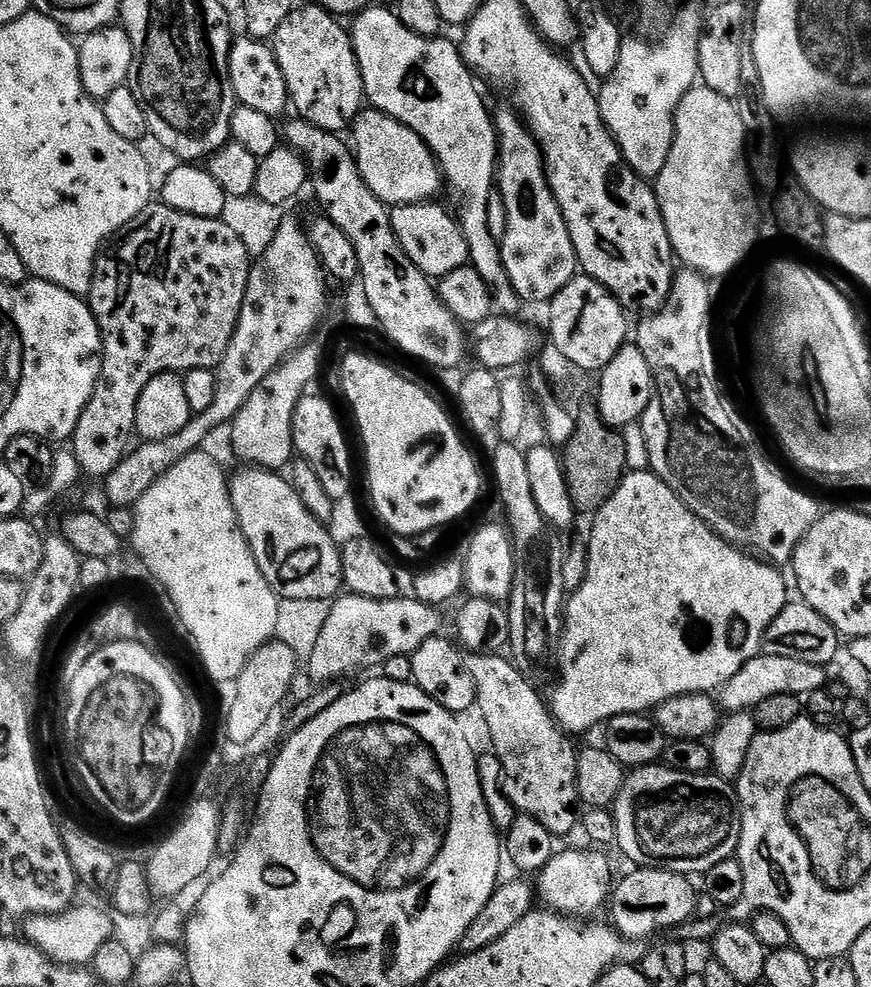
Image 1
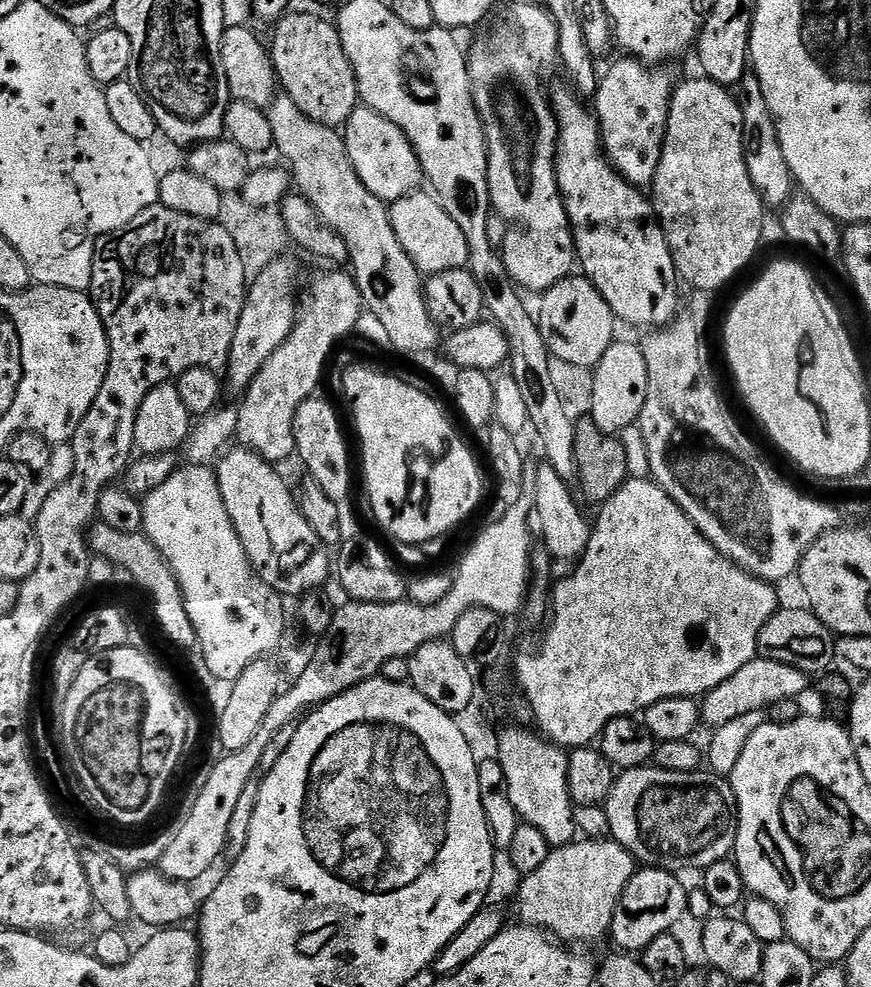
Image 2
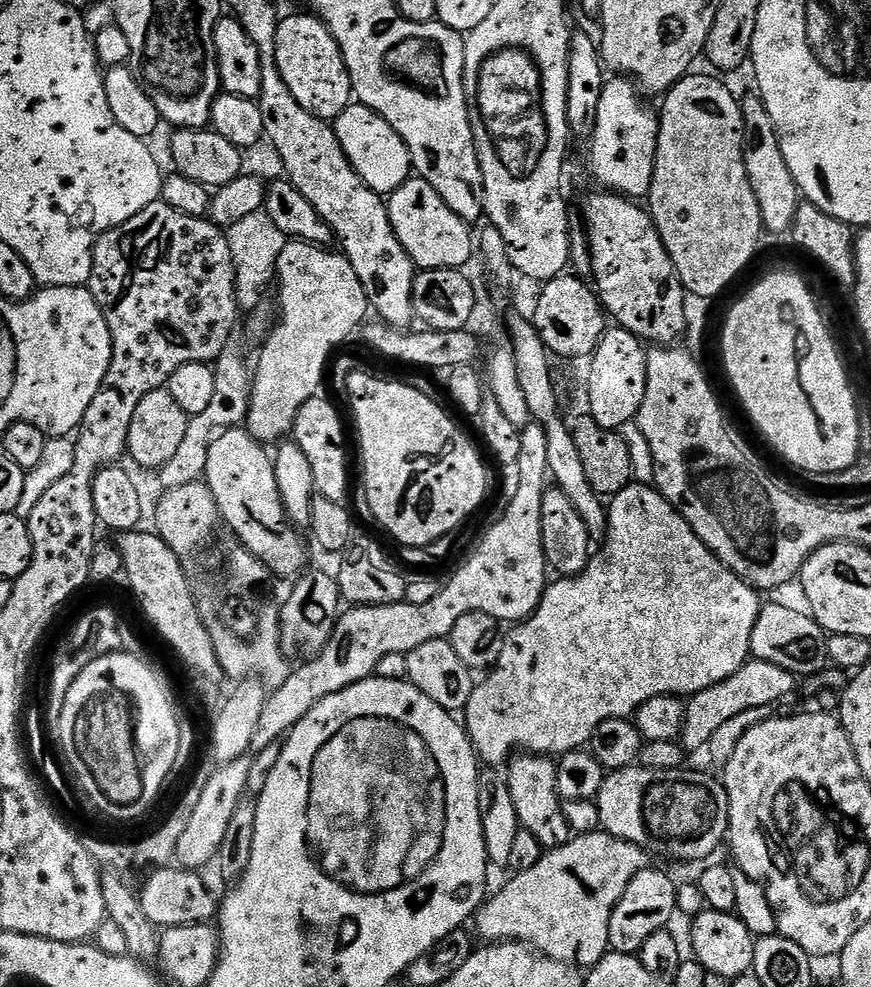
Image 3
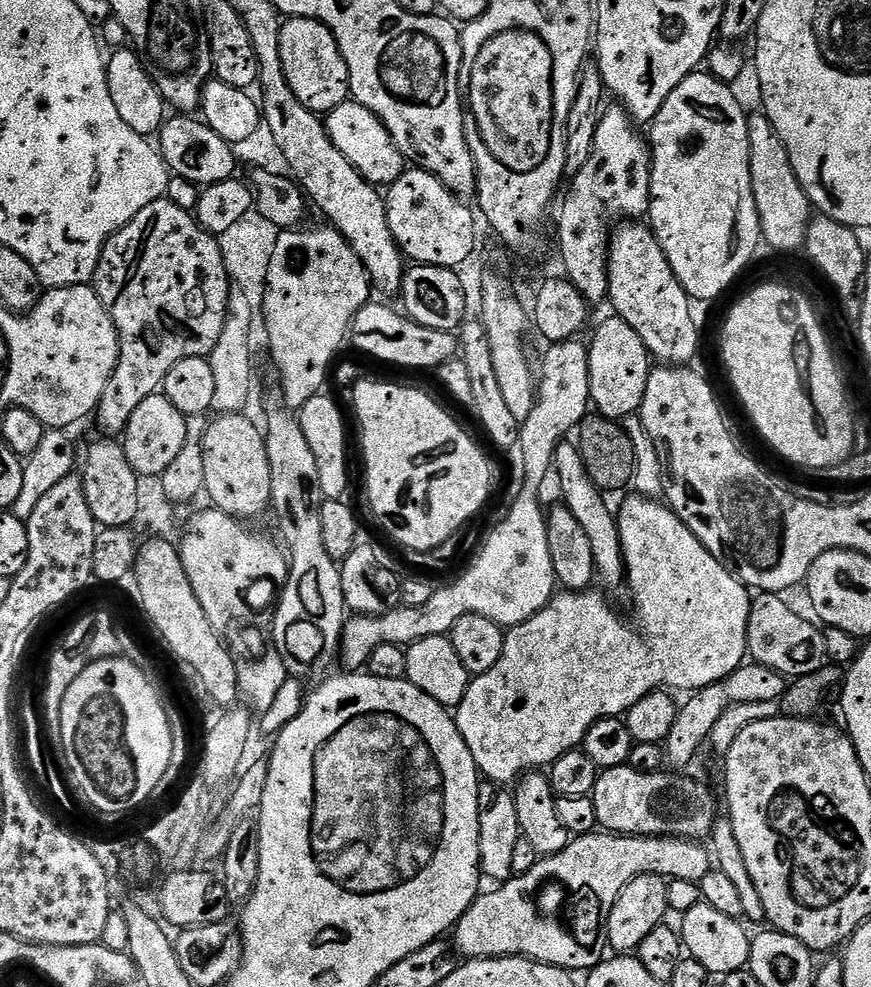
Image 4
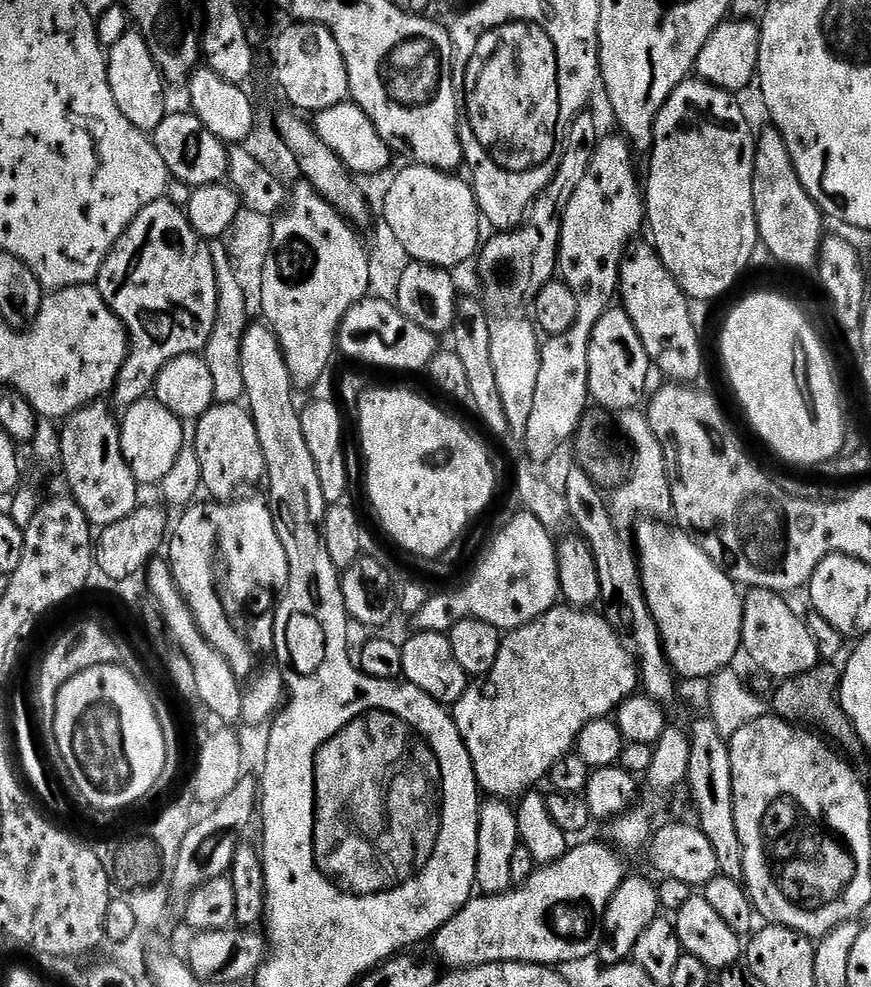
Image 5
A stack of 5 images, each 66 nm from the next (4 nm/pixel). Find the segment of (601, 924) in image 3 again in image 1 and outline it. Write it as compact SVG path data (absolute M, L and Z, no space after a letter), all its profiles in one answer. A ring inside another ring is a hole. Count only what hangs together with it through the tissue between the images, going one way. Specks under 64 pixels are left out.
M576 848L570 849L569 852L557 851L538 874L539 899L541 896L551 911L573 918L592 918L603 904L605 907L609 903L610 893L614 887L612 864L604 857L607 855L603 851L588 851L592 852L579 852Z

